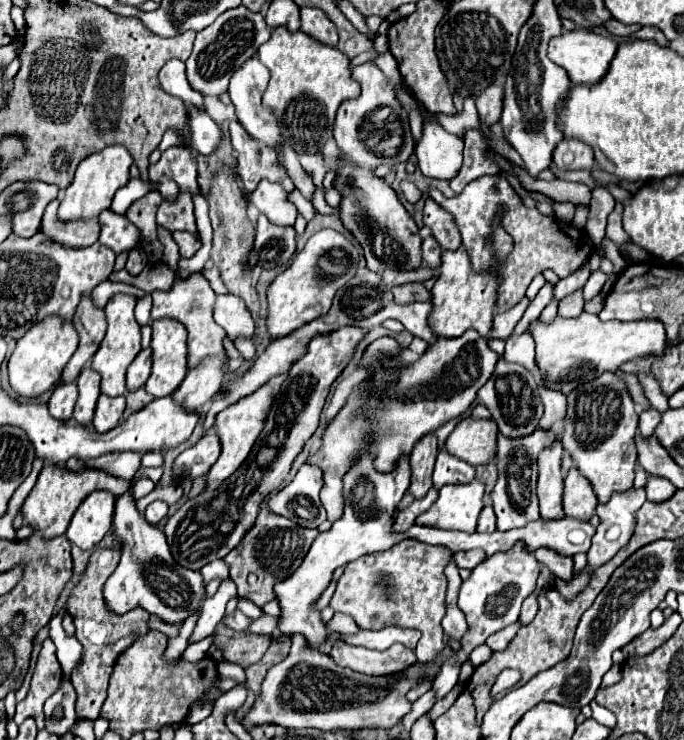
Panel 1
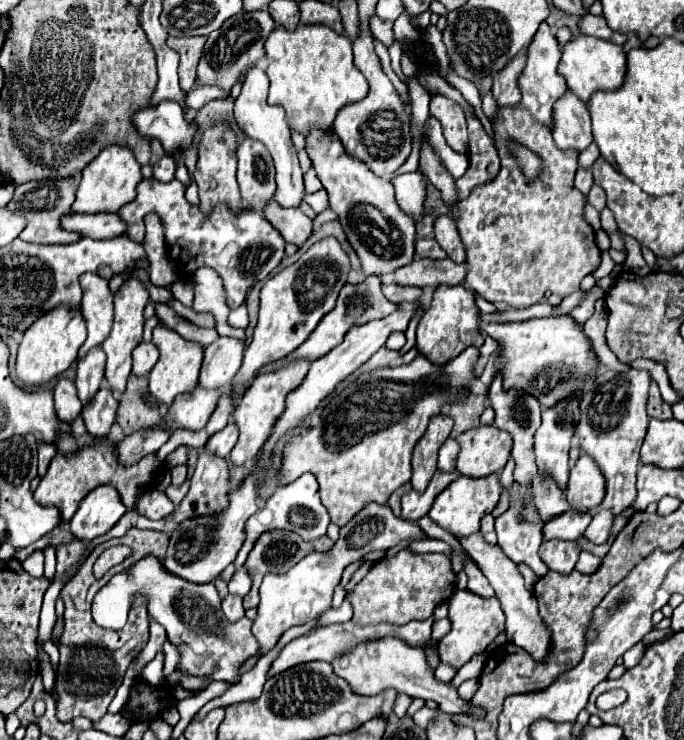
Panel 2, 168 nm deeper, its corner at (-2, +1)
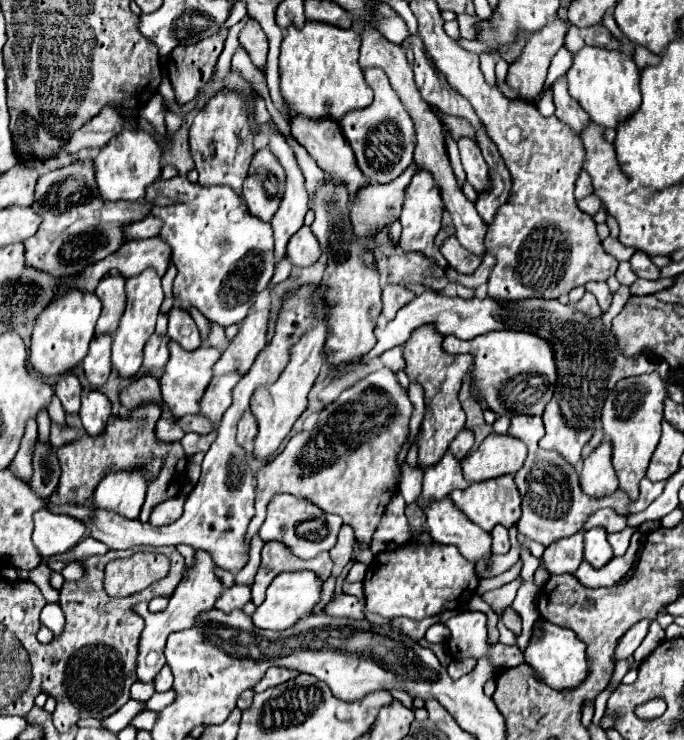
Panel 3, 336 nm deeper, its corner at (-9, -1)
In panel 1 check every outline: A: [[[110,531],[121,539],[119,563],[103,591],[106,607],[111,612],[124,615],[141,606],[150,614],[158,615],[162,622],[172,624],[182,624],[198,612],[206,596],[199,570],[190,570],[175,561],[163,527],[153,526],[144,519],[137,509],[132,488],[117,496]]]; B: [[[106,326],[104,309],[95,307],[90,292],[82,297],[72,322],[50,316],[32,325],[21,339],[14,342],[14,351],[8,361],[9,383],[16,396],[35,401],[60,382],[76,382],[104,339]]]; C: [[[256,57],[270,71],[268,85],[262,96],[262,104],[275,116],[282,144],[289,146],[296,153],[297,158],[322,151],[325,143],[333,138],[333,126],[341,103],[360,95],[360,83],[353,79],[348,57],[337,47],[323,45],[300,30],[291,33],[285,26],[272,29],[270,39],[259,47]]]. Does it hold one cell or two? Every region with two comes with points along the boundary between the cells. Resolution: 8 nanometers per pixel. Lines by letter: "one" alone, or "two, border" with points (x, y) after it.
A: one
B: two, border (72, 322), (72, 327), (78, 337), (77, 348), (64, 365), (60, 381)
C: one

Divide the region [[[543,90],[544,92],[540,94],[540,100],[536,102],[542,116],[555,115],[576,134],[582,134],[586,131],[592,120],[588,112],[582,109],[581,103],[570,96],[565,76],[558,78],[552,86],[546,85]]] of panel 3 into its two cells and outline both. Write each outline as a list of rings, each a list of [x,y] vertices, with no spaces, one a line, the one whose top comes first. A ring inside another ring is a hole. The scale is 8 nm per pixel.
[[[561,76],[553,83],[553,99],[556,107],[555,116],[567,124],[571,131],[582,134],[592,123],[588,112],[582,109],[581,103],[574,100],[568,91],[568,83],[565,76]]]
[[[546,85],[543,90],[544,92],[540,94],[540,100],[536,102],[536,106],[542,116],[549,117],[555,115],[556,107],[553,99],[553,87]]]

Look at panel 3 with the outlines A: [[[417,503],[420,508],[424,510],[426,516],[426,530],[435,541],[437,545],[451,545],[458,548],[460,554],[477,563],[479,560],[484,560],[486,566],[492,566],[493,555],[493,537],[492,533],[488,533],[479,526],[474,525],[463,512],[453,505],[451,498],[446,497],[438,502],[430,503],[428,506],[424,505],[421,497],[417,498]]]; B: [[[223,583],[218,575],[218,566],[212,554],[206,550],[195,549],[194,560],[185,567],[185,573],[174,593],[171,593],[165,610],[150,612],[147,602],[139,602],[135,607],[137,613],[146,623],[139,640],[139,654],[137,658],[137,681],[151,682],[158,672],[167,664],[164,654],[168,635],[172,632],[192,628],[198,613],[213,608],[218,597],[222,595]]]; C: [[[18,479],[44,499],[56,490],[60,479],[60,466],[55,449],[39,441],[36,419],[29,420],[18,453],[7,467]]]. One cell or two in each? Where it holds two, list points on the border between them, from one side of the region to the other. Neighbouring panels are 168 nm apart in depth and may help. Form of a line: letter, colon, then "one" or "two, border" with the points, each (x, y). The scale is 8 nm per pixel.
A: one
B: one
C: two, border (38, 440), (33, 449), (31, 460), (33, 472), (29, 485)

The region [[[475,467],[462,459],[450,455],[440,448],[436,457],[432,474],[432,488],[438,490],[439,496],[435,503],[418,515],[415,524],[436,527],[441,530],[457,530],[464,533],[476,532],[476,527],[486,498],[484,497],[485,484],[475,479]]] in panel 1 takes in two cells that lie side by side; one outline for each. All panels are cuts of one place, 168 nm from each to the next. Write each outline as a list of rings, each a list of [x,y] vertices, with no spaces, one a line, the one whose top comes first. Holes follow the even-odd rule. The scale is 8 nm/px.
[[[440,448],[432,474],[432,488],[441,490],[445,485],[467,484],[475,479],[475,467],[450,455]]]
[[[478,479],[471,483],[445,485],[438,490],[435,503],[418,515],[415,524],[441,530],[476,532],[476,527],[486,498],[485,484]]]

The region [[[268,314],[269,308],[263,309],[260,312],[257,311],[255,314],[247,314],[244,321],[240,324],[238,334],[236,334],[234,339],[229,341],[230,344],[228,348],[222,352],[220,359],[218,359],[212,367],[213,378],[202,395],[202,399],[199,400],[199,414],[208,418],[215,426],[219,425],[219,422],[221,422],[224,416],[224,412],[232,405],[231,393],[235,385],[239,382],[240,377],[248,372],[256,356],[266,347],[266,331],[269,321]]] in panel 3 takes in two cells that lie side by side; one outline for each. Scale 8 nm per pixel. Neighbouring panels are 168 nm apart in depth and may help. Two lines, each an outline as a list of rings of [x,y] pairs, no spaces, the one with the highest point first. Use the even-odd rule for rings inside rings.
[[[269,308],[255,314],[247,314],[240,324],[236,337],[229,341],[229,346],[222,352],[220,359],[212,367],[213,377],[227,374],[246,374],[254,359],[267,344],[267,325]]]
[[[239,374],[213,377],[199,400],[200,413],[214,424],[219,425],[224,412],[232,405],[232,390],[240,380]]]

